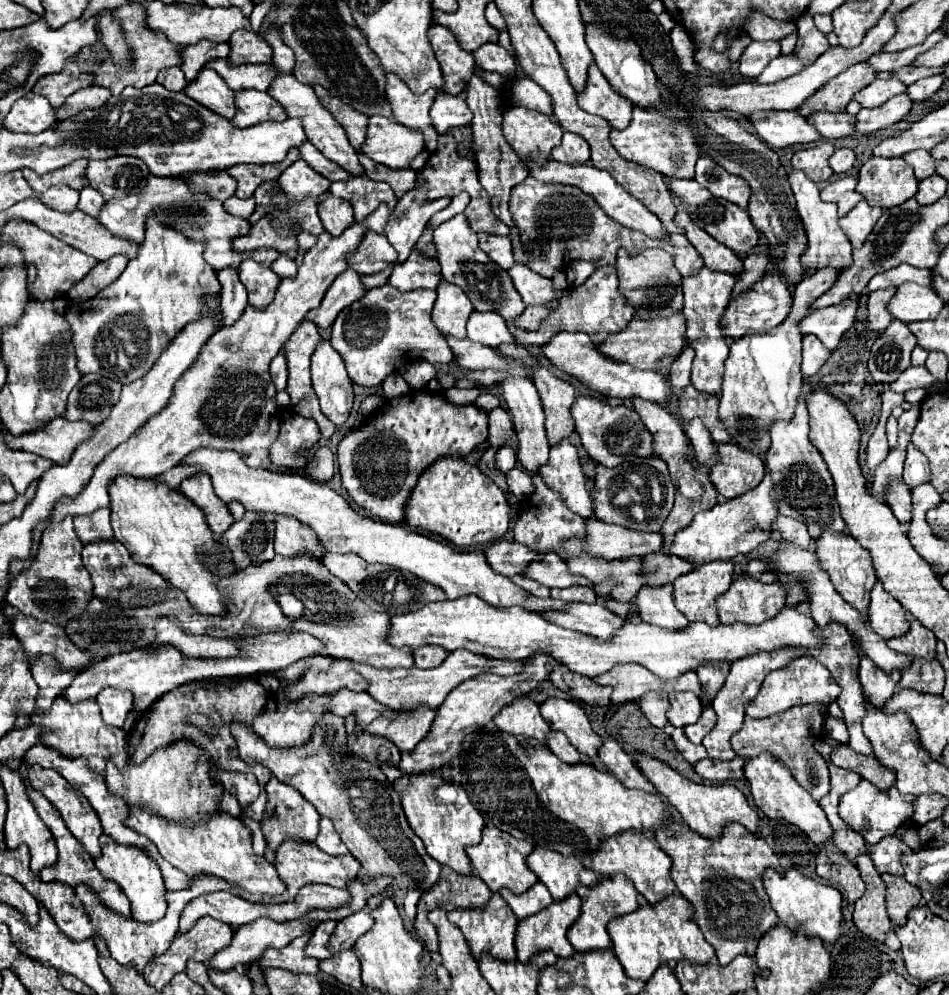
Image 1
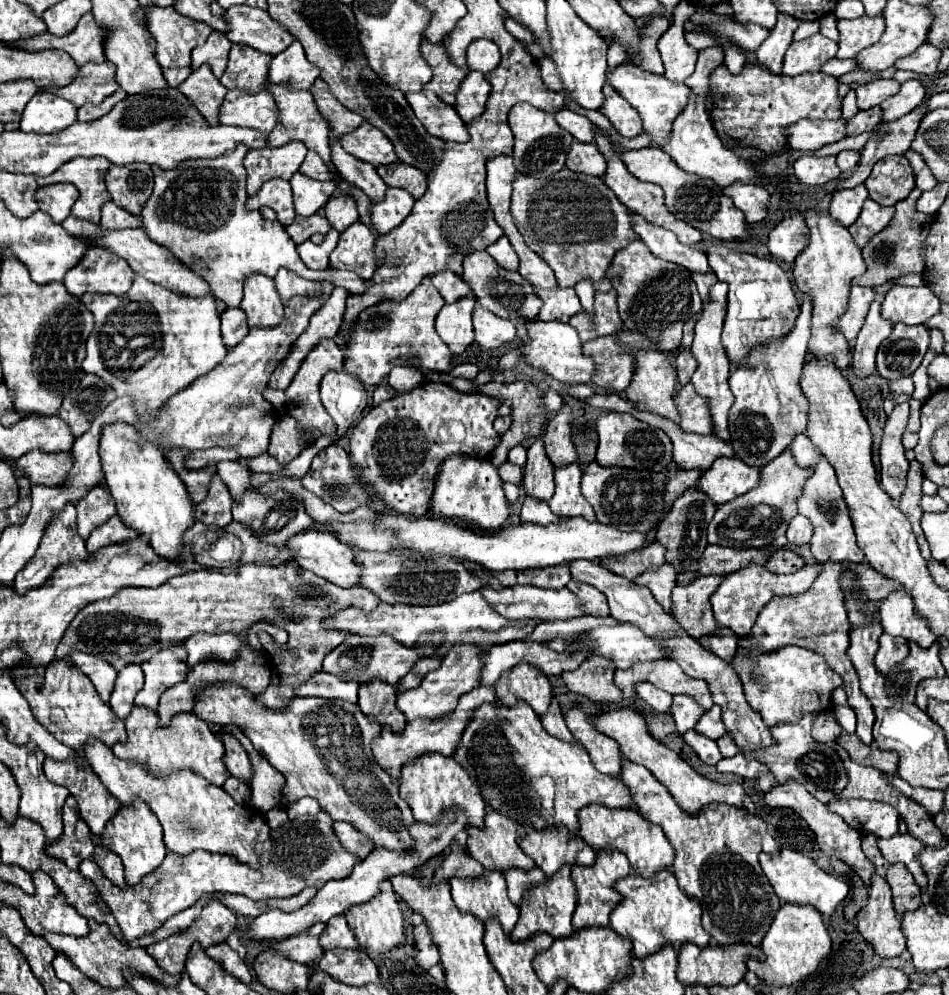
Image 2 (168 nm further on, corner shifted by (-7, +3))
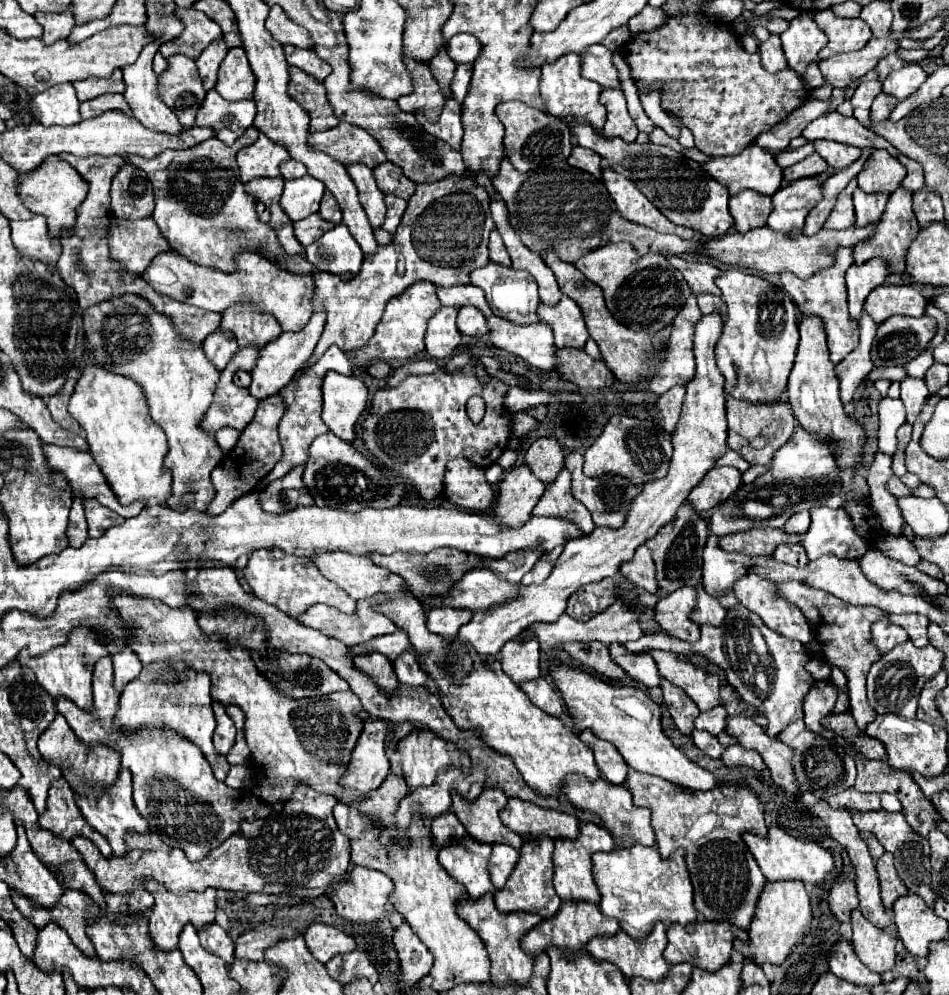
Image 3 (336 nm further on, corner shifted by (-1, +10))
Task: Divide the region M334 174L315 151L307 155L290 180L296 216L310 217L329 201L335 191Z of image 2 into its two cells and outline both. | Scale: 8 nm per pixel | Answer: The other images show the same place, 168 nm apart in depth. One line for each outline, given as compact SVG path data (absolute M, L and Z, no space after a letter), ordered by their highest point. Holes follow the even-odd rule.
M308 150L303 164L299 167L299 172L306 177L319 181L327 181L334 178L334 174L331 174L331 170L326 165L326 162L323 161L323 158L311 150Z
M296 171L290 180L293 203L296 216L310 217L329 201L335 191L335 182L332 180L319 181L311 179Z

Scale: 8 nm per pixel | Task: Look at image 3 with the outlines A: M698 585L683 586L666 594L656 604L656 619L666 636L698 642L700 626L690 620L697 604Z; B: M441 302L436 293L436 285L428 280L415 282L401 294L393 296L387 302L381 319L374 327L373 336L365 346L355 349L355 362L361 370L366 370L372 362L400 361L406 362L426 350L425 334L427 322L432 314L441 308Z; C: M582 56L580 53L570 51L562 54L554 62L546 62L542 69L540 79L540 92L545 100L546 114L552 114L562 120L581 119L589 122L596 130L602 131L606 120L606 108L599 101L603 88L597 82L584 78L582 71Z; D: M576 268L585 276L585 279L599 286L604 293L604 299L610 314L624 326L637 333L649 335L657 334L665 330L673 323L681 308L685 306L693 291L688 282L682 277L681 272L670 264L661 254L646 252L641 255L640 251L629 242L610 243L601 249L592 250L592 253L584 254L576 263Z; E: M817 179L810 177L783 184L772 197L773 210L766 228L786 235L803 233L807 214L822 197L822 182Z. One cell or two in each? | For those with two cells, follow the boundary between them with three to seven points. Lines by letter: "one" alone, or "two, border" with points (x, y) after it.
A: one
B: one
C: one
D: one
E: one

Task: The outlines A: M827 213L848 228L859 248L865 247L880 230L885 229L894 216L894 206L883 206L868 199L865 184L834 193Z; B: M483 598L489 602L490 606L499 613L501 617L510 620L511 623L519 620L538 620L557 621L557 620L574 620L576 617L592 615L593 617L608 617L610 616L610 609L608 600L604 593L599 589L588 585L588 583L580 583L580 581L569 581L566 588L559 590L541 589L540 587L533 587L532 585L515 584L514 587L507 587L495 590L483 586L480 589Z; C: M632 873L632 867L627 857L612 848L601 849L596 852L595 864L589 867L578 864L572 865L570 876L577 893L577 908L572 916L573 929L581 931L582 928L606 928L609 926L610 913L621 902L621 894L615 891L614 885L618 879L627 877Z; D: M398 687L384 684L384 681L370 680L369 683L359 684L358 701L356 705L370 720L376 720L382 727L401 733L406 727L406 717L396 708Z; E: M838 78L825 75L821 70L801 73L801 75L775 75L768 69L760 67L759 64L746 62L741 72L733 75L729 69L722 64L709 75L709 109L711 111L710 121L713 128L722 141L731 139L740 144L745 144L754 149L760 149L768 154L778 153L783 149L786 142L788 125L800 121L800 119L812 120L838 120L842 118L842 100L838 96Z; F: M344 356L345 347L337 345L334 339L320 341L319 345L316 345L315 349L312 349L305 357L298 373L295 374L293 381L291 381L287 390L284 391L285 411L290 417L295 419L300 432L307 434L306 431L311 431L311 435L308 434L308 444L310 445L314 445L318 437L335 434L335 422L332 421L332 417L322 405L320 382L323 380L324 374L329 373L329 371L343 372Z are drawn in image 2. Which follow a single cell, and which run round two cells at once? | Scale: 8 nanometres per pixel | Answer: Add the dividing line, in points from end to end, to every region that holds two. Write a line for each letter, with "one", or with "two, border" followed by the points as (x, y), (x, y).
A: two, border (867, 197), (860, 208), (857, 218), (848, 228)
B: two, border (565, 588), (577, 598), (586, 614)
C: one
D: one
E: one
F: one

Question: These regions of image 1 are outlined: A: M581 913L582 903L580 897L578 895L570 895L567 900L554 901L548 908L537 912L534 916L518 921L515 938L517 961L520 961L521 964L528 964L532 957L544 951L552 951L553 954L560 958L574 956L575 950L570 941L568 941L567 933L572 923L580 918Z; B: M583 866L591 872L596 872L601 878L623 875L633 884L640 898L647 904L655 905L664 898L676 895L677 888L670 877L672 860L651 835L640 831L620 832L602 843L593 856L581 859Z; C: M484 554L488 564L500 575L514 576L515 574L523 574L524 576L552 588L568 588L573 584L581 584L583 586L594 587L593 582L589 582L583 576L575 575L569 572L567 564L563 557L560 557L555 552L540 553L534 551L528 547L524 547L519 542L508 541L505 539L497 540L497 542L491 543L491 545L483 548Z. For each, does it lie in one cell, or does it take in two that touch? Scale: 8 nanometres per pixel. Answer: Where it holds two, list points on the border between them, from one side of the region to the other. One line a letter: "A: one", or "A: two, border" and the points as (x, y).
A: one
B: one
C: two, border (543, 553), (538, 560), (533, 560), (523, 570), (523, 573)

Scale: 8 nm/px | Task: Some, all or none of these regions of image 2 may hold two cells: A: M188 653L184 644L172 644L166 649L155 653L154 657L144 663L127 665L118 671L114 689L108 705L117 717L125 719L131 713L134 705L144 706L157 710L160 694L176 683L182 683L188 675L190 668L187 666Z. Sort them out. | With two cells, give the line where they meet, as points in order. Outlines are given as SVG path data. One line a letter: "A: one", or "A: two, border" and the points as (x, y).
A: two, border (140, 664), (139, 666), (143, 673), (143, 684), (134, 697), (134, 704)

